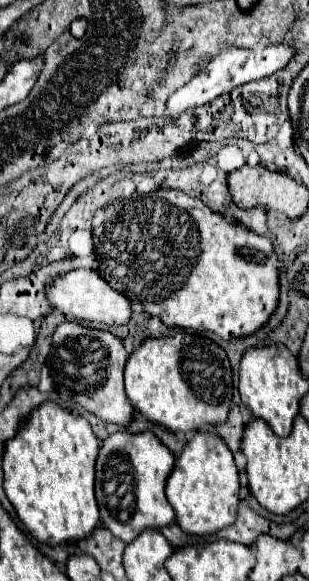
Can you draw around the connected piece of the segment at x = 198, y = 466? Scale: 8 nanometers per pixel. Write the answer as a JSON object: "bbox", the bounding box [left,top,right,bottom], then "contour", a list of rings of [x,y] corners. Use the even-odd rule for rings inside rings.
{"bbox":[166,432,238,536],"contour":[[[196,432],[178,456],[168,482],[166,496],[176,512],[178,526],[196,536],[214,534],[234,522],[238,510],[238,470],[226,442],[214,432]]]}

